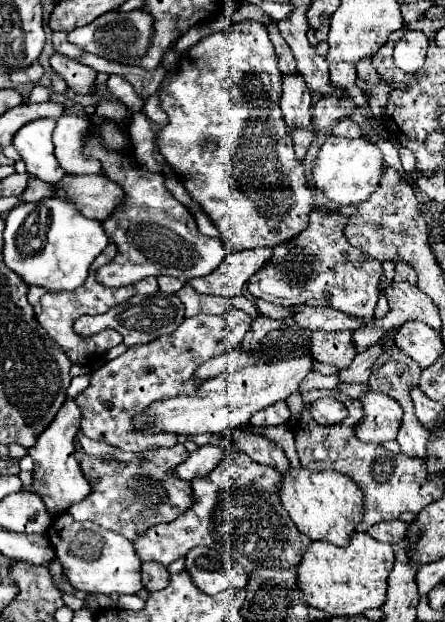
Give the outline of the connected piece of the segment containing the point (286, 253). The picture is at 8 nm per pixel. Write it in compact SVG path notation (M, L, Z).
M314 209L310 215L310 225L290 243L274 247L272 259L250 279L246 289L254 297L282 307L306 305L306 301L312 299L320 303L330 301L330 307L362 317L364 323L372 323L384 269L382 263L370 259L370 255L362 255L362 251L348 243L344 237L344 225L346 217L326 215L322 209Z

